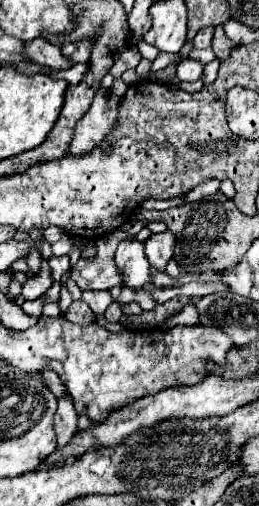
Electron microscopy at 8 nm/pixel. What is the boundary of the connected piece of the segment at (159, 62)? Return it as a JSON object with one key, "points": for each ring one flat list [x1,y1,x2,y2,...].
{"points":[[160,52,157,55,157,59,151,63,151,71,155,73,155,71,159,71,165,67,165,65,170,65,172,63,175,63,179,60,179,54,175,53,166,53,166,52]]}

